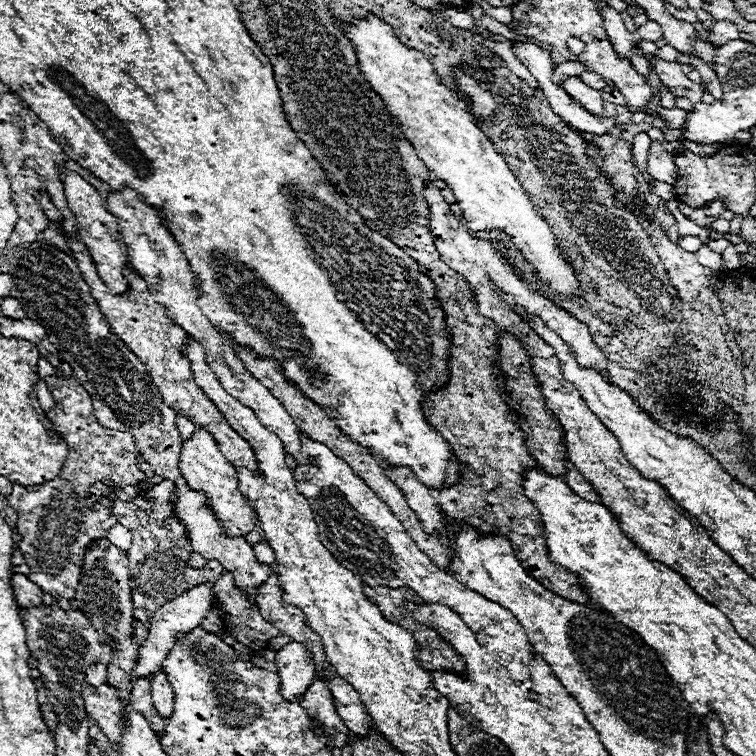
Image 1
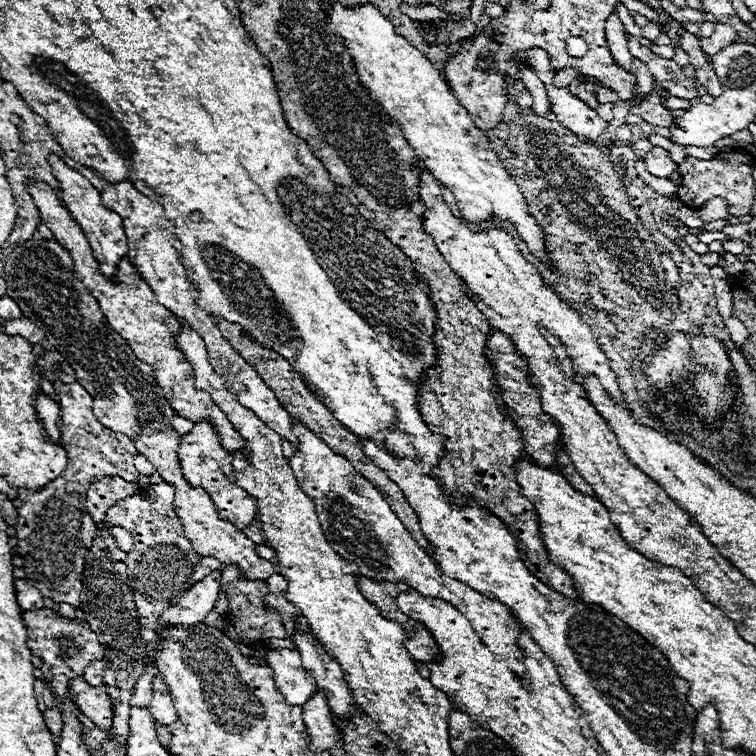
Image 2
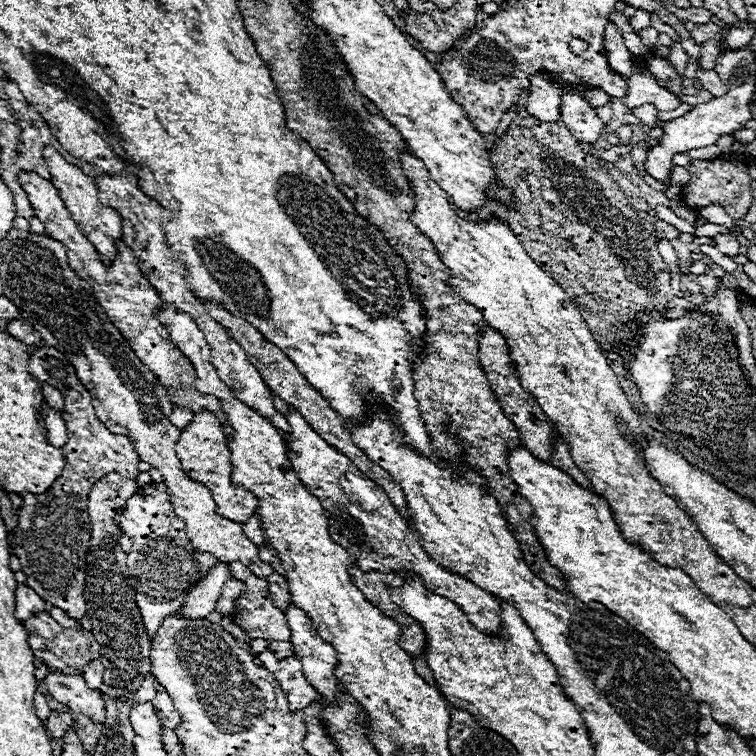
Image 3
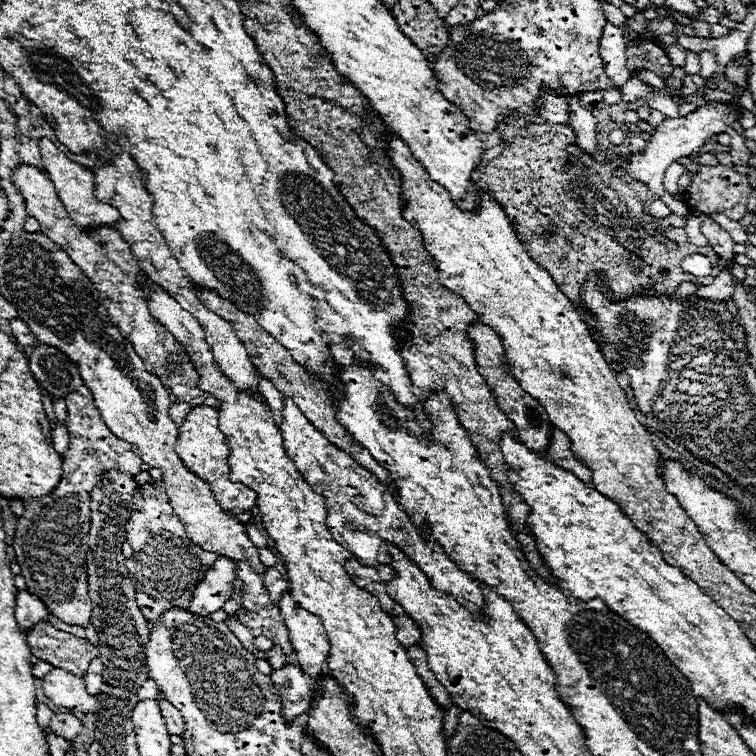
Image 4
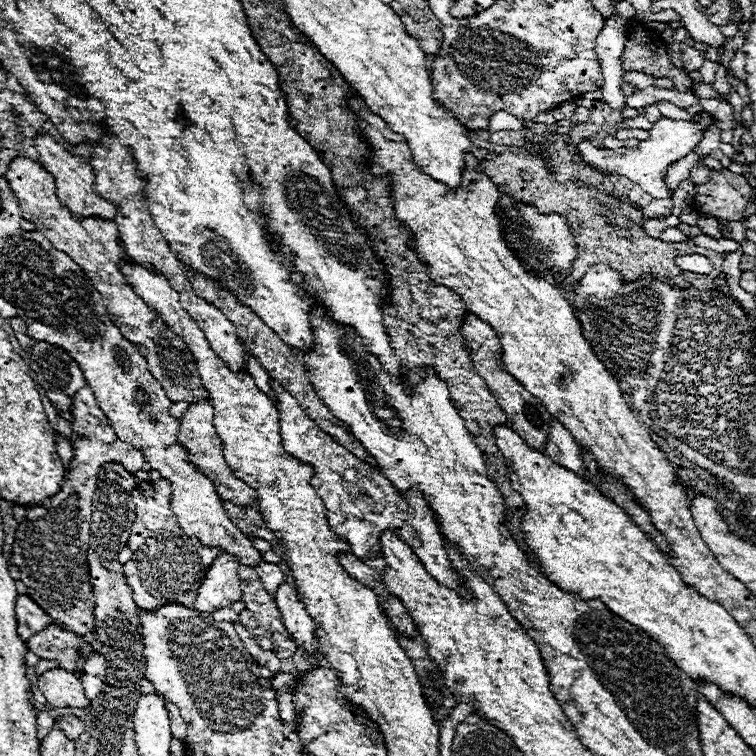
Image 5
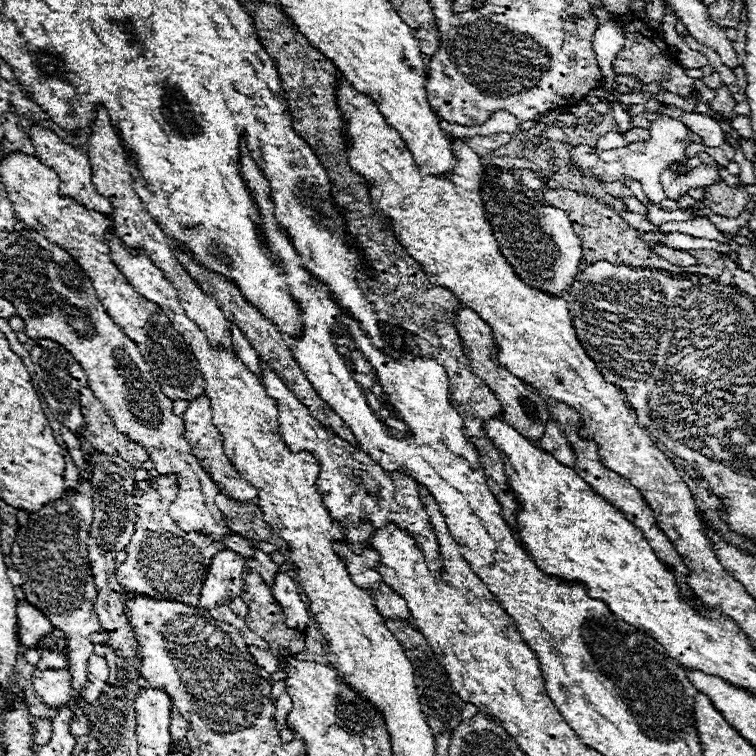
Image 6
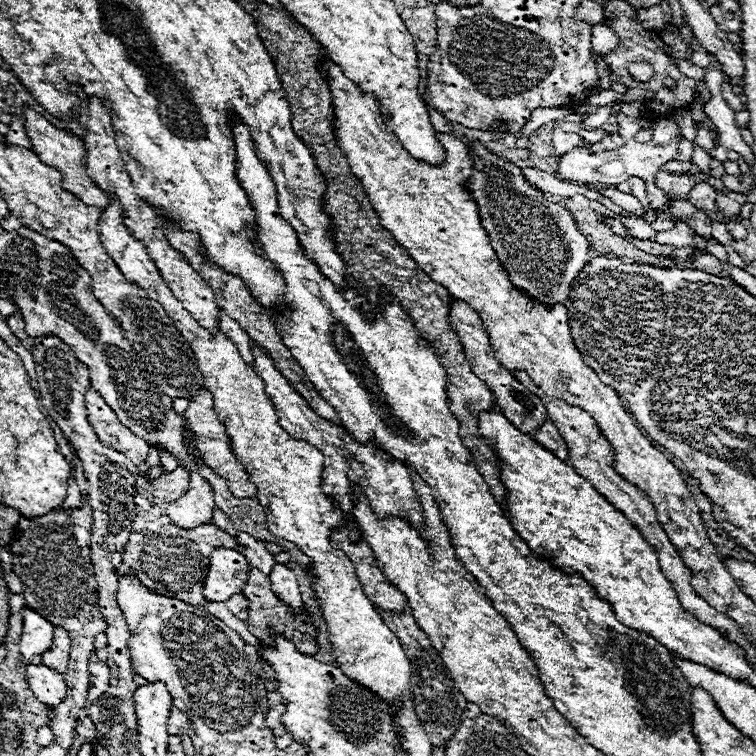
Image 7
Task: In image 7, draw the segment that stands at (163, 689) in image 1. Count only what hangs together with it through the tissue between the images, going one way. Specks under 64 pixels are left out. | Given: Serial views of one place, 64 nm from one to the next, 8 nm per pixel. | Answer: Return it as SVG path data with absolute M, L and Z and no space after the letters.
M172 708L172 710L170 710L170 716L168 716L168 732L180 736L182 730L188 730L188 728L190 728L188 716L186 716L182 710Z

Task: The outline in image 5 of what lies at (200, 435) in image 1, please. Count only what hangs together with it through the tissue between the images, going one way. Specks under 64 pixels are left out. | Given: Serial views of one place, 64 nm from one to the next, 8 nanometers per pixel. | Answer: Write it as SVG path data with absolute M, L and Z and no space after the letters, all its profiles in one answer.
M200 400L196 404L190 404L188 410L182 414L180 418L180 432L178 432L178 442L182 446L188 448L190 452L190 462L194 462L196 468L200 468L202 474L206 474L212 484L216 486L216 492L222 500L228 500L232 504L238 504L238 506L248 506L256 500L256 490L250 488L246 482L238 480L232 472L232 468L228 466L228 462L224 460L224 452L222 452L222 440L220 436L216 434L214 430L214 408L210 406L208 400Z

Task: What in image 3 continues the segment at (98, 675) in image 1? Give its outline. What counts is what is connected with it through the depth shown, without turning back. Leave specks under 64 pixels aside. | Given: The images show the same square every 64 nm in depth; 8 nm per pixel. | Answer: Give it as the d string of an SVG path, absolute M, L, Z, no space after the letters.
M94 660L94 662L90 662L86 666L82 676L84 676L84 680L86 680L90 690L98 690L102 686L102 672L104 672L104 666L102 666L100 660Z

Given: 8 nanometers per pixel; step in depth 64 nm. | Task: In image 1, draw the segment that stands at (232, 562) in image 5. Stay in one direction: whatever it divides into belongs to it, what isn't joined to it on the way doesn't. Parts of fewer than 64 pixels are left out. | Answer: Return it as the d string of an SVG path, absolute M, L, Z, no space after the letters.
M204 582L204 584L198 584L194 586L192 590L184 592L182 596L178 596L176 600L164 604L152 618L152 624L150 624L150 636L146 638L146 642L142 644L140 648L140 654L138 654L138 666L134 668L134 676L150 676L158 670L162 670L162 660L168 656L170 648L174 646L176 642L176 636L182 634L182 632L190 632L192 628L200 626L200 622L206 618L206 614L210 612L212 608L212 600L216 598L214 596L214 584L212 582Z

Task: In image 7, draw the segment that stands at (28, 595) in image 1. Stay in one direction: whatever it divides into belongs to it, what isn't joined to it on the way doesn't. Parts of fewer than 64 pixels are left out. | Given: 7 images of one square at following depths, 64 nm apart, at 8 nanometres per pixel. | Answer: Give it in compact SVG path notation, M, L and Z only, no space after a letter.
M30 608L22 610L22 618L24 618L24 630L22 630L22 638L20 638L20 664L18 666L26 666L30 664L34 654L44 654L46 650L52 648L54 644L54 626L44 620L40 614L32 612Z

